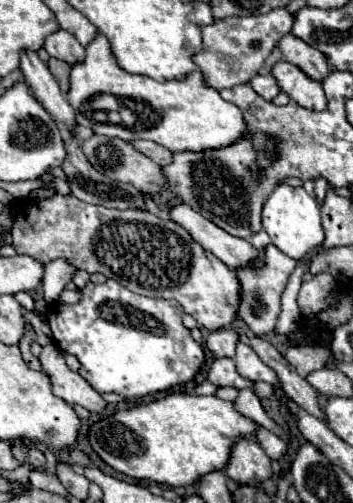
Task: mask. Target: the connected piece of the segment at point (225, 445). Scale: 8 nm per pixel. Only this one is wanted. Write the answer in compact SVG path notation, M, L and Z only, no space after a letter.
M168 394L144 406L120 410L90 428L90 444L114 470L164 486L190 486L202 476L224 470L232 446L240 438L252 438L258 424L242 416L232 402L218 396Z

